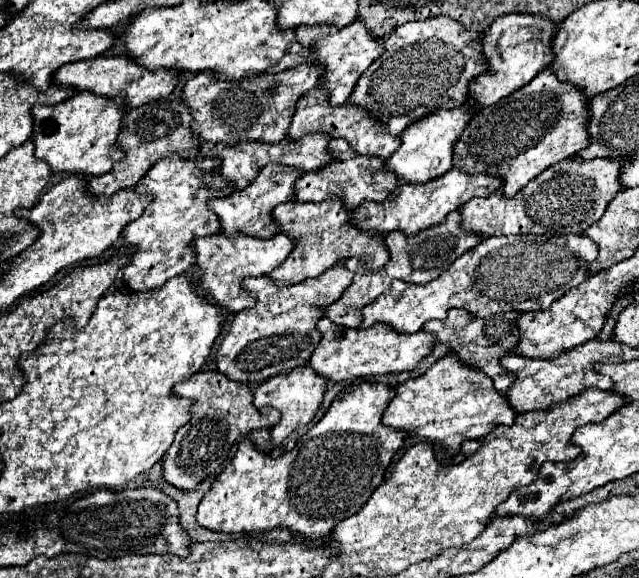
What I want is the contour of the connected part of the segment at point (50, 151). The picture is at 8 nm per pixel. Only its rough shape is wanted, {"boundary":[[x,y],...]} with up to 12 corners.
{"boundary":[[91,92],[35,104],[35,156],[101,176],[125,128],[119,100]]}

